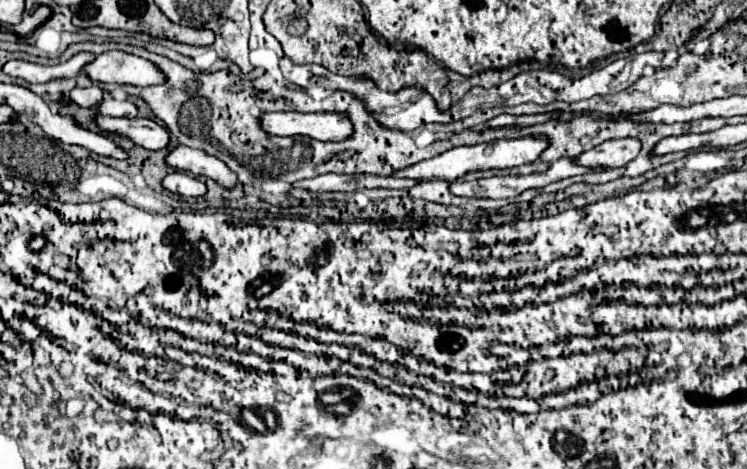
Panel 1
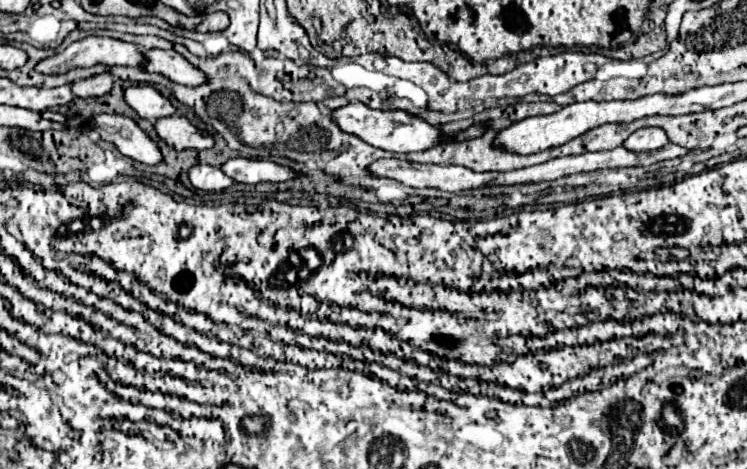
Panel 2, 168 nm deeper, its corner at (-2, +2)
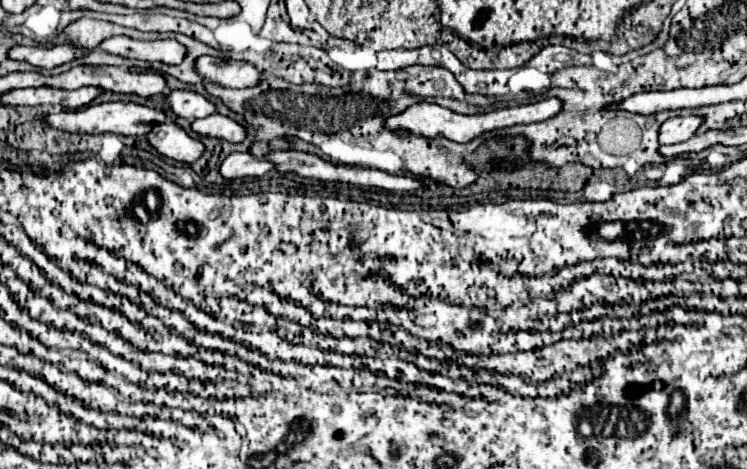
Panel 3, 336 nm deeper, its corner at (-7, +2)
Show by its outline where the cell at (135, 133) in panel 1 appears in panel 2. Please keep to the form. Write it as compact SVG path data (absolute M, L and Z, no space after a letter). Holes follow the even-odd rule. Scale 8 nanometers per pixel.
M162 117L154 123L154 129L158 133L158 137L174 147L176 151L184 151L184 149L208 149L214 145L214 139L206 133L202 133L200 129L196 129L186 117Z

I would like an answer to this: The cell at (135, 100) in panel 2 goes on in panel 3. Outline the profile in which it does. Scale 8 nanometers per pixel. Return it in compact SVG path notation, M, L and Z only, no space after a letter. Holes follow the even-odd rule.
M171 91L169 107L177 117L185 119L201 119L217 111L217 107L197 91Z

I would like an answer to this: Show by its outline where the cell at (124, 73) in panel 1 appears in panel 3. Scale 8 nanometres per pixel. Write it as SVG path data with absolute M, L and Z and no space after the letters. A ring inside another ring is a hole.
M199 57L195 67L205 79L211 79L213 83L221 83L223 87L255 87L263 79L263 73L245 61Z

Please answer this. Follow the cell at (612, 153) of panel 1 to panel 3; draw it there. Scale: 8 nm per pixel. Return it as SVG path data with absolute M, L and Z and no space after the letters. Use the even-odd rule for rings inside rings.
M687 115L687 117L673 117L665 121L659 129L659 143L661 145L671 145L671 143L681 143L687 141L695 135L699 125L705 119L701 115Z

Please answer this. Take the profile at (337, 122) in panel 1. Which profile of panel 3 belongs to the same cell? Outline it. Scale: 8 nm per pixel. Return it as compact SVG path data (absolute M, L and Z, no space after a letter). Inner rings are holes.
M557 97L543 99L543 101L533 103L533 105L505 107L505 109L495 109L495 111L477 113L477 115L459 115L459 113L453 113L451 109L439 107L435 103L417 103L417 105L411 105L405 113L389 117L387 119L387 127L391 131L405 129L405 131L409 131L413 135L421 135L421 137L447 137L447 139L457 141L457 143L467 143L467 141L471 141L471 139L475 139L475 137L479 137L479 135L483 135L487 131L493 131L493 129L503 129L503 127L521 125L521 123L535 123L535 121L551 119L561 109L563 109L563 101L557 99Z

